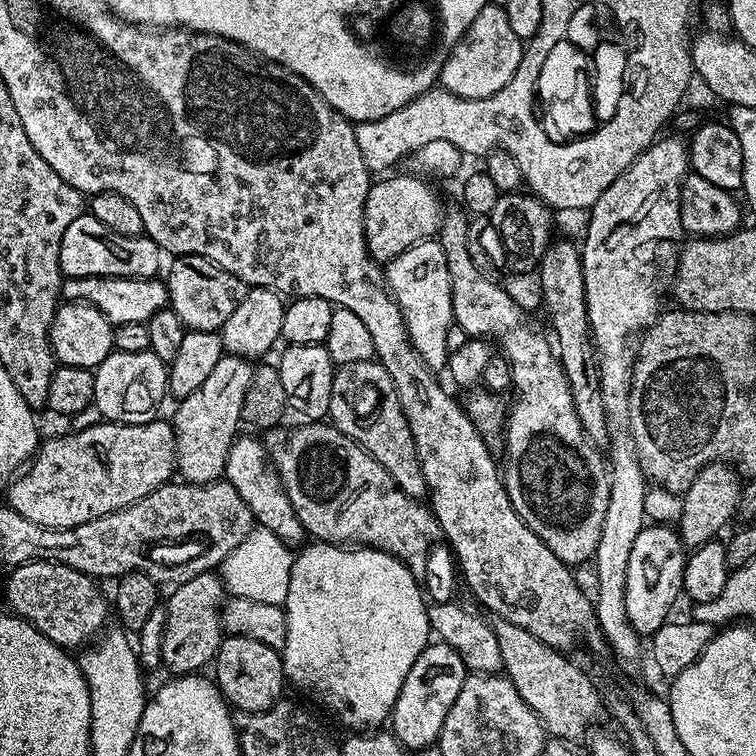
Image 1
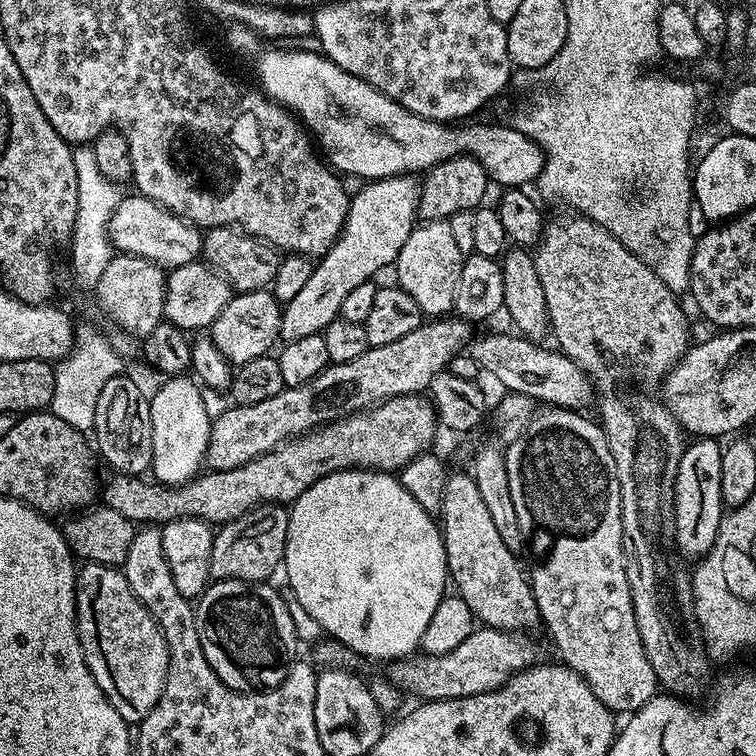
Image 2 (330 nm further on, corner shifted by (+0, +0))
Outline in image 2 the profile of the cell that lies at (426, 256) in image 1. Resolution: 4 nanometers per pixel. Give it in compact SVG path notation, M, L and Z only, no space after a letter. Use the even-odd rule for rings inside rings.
M430 220L417 223L410 238L398 250L394 265L395 283L424 311L425 317L440 318L451 313L456 306L458 278L462 278L465 253L458 250L454 234L450 231L447 220Z

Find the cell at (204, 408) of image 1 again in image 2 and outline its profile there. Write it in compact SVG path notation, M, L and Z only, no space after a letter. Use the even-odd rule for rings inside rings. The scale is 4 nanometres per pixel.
M415 175L388 176L384 180L374 180L363 185L360 193L353 195L348 202L348 217L339 238L332 244L326 255L315 261L310 282L295 298L283 305L280 314L280 340L287 342L298 338L310 338L323 333L330 322L334 322L342 310L342 302L346 294L351 294L362 282L376 278L383 268L391 269L398 258L398 250L410 238L413 228L418 223L418 209L420 206L420 180Z

